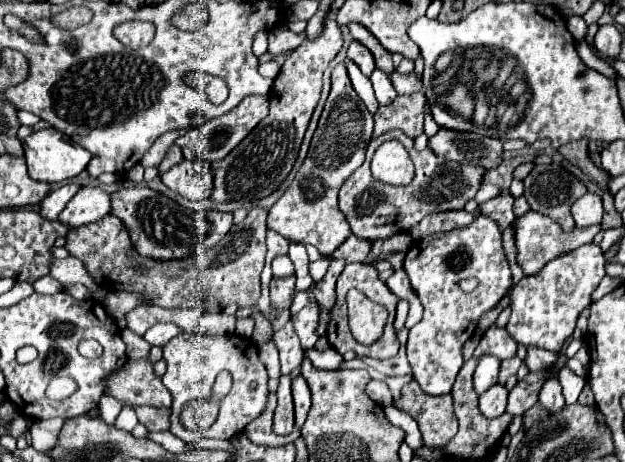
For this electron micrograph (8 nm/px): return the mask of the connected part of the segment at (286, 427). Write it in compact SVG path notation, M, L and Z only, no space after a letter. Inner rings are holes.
M280 376L278 386L278 406L274 410L274 432L276 434L290 434L294 430L294 404L292 404L292 392L290 392L290 376Z

